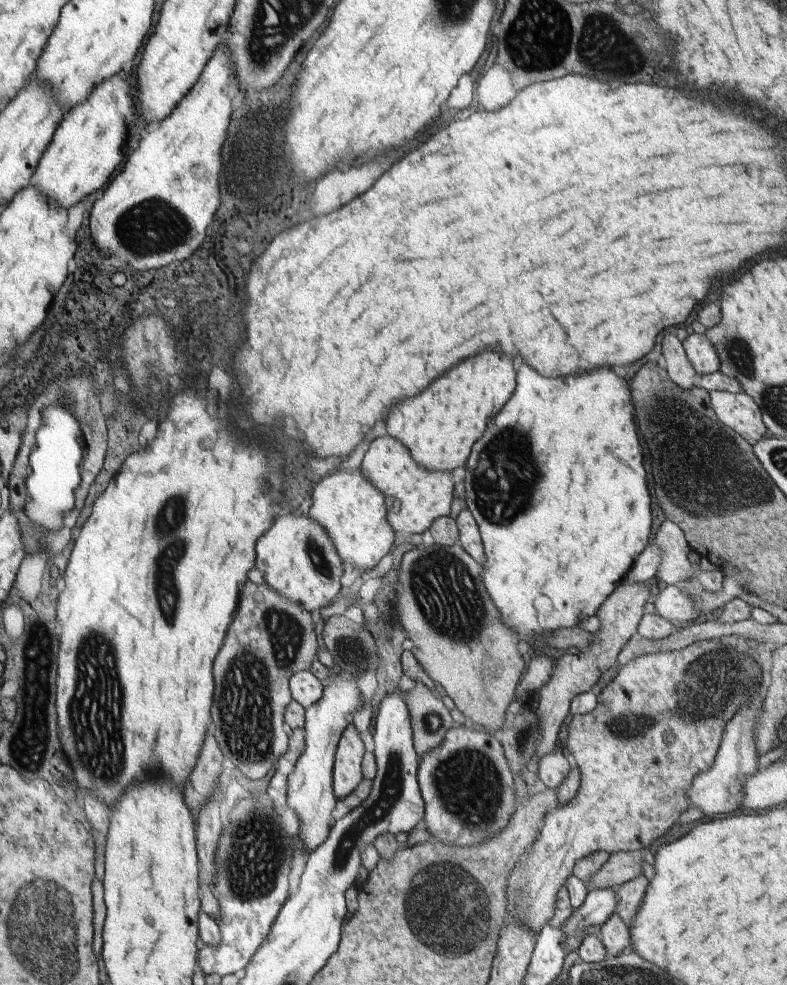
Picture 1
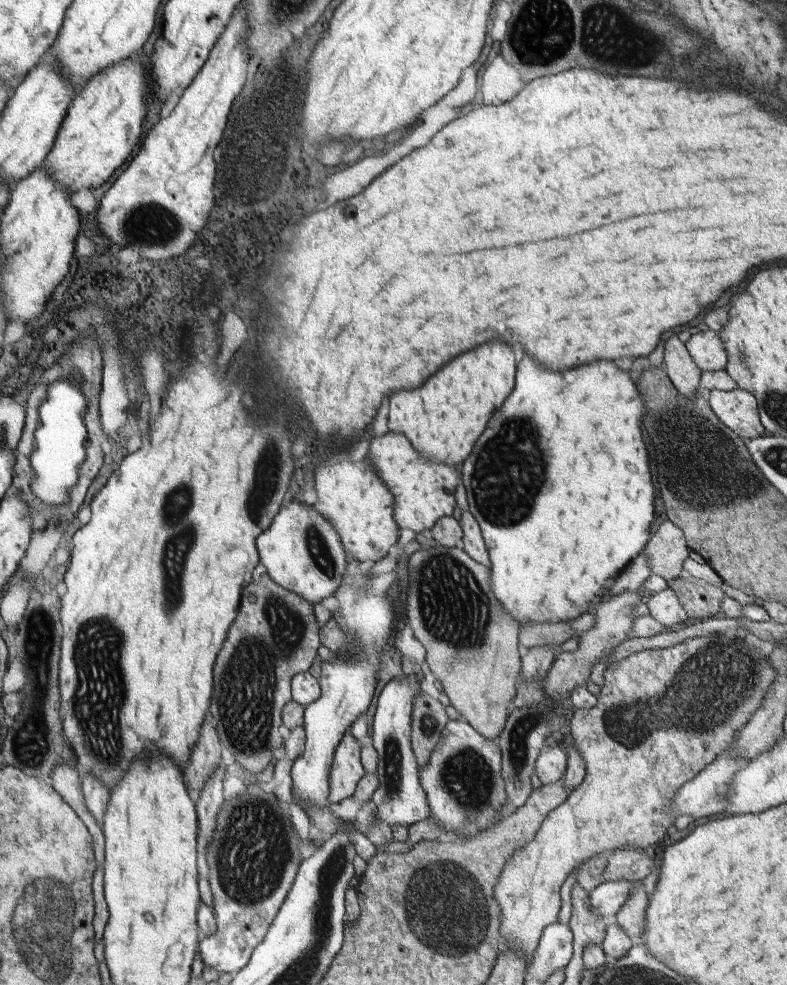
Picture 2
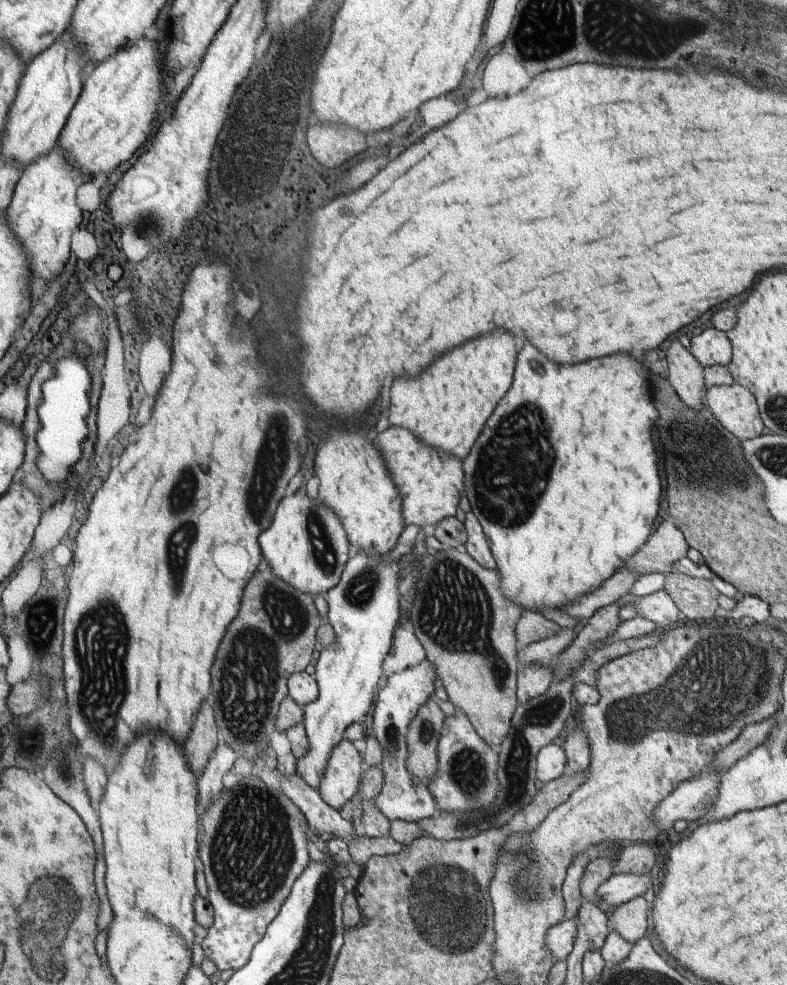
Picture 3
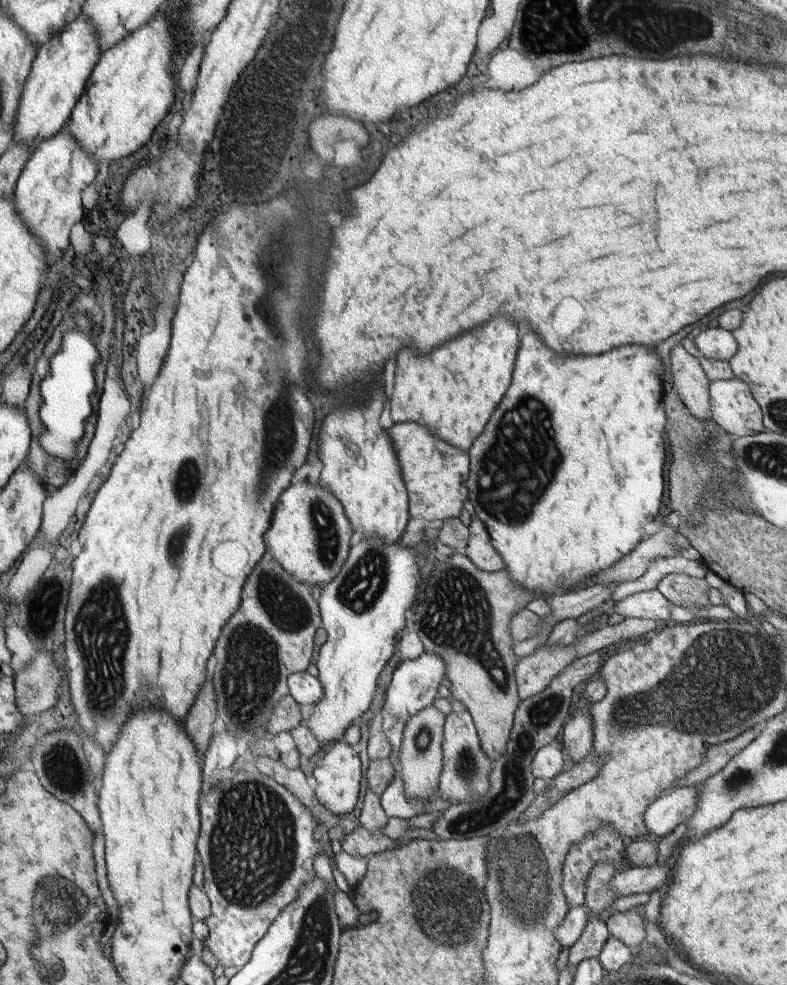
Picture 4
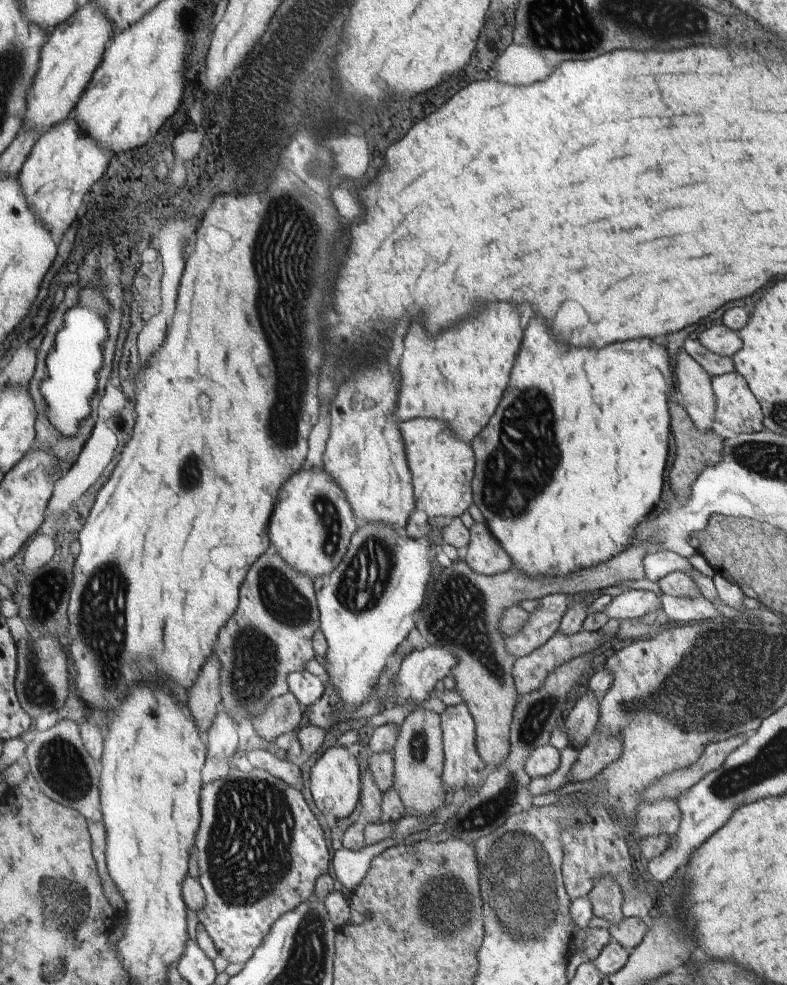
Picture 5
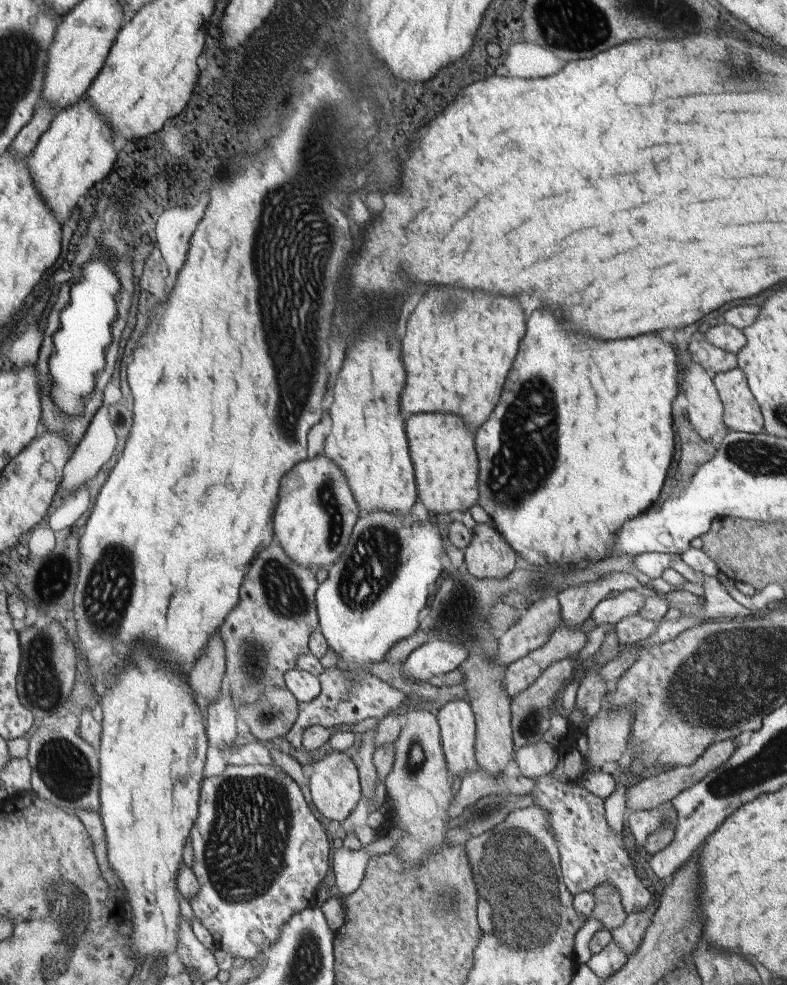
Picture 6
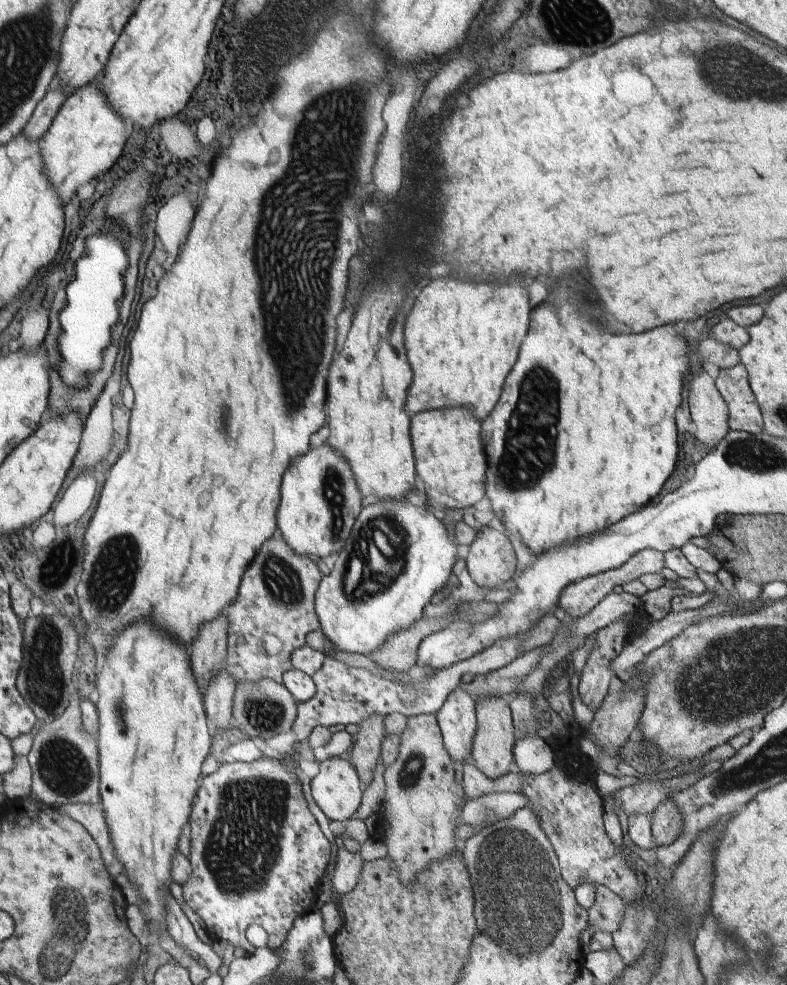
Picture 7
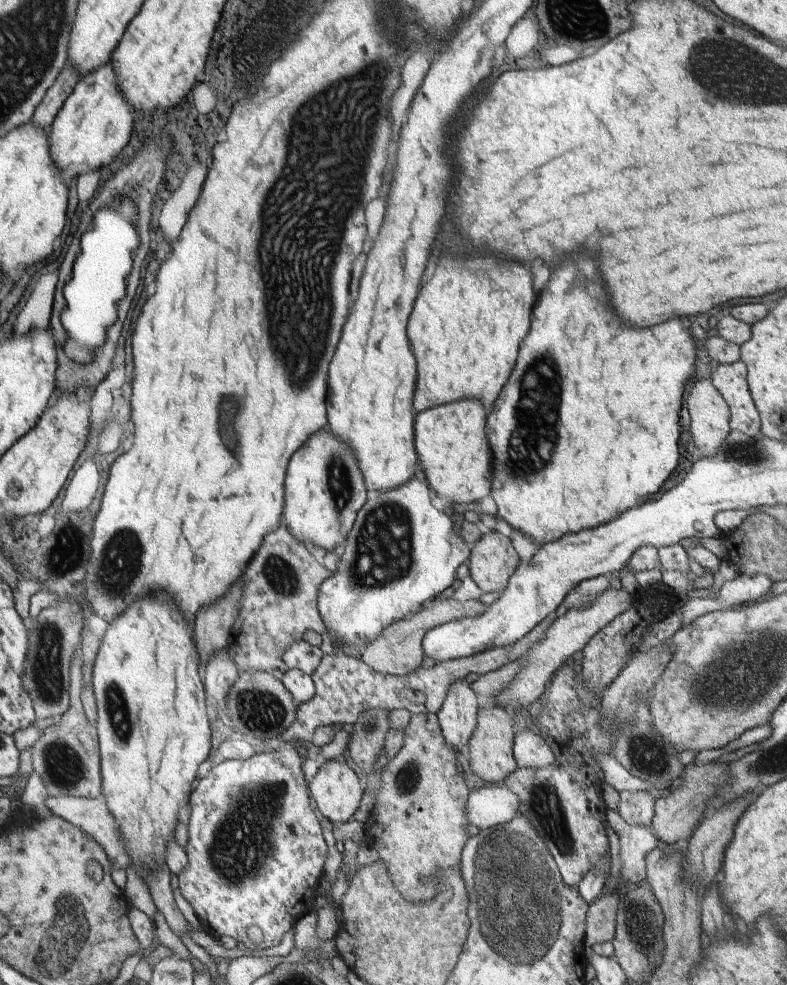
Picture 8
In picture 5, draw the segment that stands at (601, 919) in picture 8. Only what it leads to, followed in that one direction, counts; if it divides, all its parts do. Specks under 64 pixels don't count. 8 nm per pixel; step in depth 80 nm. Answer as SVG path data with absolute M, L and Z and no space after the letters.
M606 875L596 880L594 888L587 896L592 902L593 917L608 921L614 928L622 922L623 894L620 886L611 876Z

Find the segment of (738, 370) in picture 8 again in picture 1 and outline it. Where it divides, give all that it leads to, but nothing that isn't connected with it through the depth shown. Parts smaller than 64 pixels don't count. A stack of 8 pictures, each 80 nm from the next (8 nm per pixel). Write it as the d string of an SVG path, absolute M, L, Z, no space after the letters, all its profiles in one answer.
M712 391L709 395L719 421L744 436L752 446L768 434L760 408L748 393Z

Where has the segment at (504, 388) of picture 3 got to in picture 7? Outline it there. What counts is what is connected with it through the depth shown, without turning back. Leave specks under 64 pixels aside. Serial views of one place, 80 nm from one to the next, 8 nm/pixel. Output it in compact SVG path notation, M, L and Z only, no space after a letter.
M436 278L412 300L404 328L406 355L413 378L408 388L406 412L416 415L433 409L472 408L474 416L481 422L492 413L498 403L508 374L516 363L519 348L529 330L530 304L528 292L520 280L512 282L460 282L454 278Z

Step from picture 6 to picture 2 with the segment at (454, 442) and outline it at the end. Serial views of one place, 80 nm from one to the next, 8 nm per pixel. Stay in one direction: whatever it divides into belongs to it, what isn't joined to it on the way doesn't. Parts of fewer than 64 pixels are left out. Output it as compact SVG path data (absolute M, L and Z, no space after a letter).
M392 431L373 438L370 441L367 456L373 469L378 472L380 480L383 481L394 497L393 517L398 528L410 529L418 533L422 532L422 530L431 530L439 518L452 516L456 506L454 493L456 492L456 486L458 486L458 474L455 467L423 459L414 450L406 436Z

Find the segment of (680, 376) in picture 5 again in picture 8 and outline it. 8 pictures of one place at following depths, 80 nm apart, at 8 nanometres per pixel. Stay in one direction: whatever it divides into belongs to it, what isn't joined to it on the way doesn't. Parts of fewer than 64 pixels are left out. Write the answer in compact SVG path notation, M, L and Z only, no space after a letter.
M711 377L695 382L687 402L691 416L690 440L702 456L714 456L732 431L728 403L716 390Z

